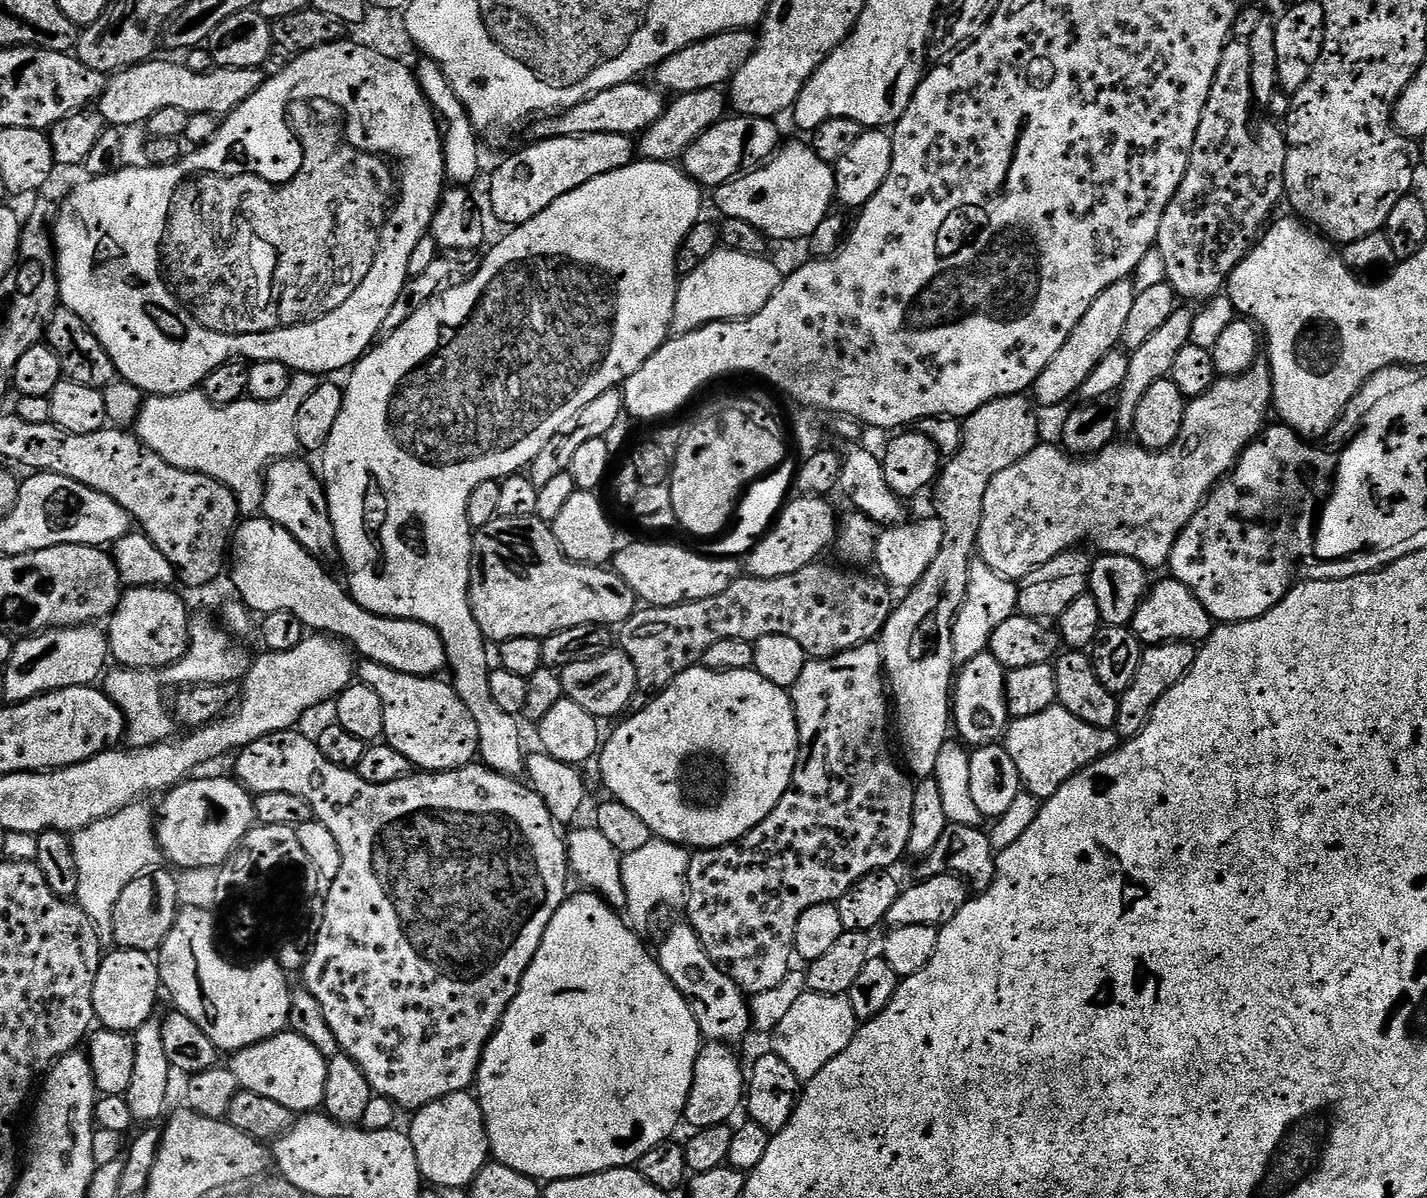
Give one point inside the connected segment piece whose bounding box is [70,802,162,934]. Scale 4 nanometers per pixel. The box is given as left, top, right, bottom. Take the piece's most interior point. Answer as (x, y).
(109, 854)

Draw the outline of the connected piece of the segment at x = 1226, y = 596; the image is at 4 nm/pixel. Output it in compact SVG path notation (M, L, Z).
M1265 427L1248 445L1232 471L1204 497L1200 509L1174 542L1171 579L1182 582L1206 606L1213 621L1220 624L1241 624L1262 618L1262 614L1278 606L1294 583L1292 571L1297 571L1307 552L1314 548L1318 505L1326 492L1320 483L1333 475L1334 456L1320 448L1311 448L1308 445L1311 443L1292 428L1275 427Z

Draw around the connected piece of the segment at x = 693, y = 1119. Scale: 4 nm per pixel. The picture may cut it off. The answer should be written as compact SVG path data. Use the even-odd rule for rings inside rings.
M708 1042L700 1049L700 1053L696 1058L696 1065L693 1068L692 1084L689 1086L688 1101L684 1107L683 1119L689 1124L689 1129L699 1130L701 1128L713 1128L719 1124L728 1124L731 1116L736 1111L741 1111L742 1101L746 1096L746 1072L736 1061L736 1056L731 1047L726 1044L717 1044Z

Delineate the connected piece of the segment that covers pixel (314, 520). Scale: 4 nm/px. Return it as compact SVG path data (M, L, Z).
M285 458L273 460L268 465L264 477L264 502L262 512L278 526L288 530L290 534L311 554L317 558L333 555L334 537L332 534L332 523L328 518L328 496L324 492L324 486L319 475L312 473L312 468L301 458Z

